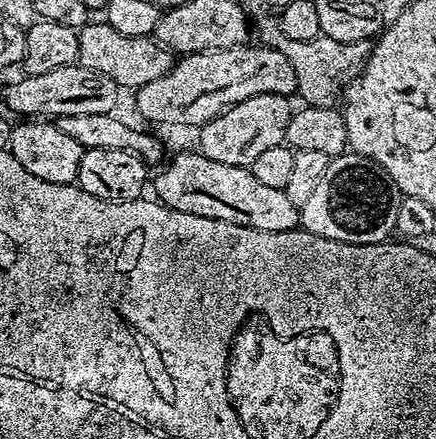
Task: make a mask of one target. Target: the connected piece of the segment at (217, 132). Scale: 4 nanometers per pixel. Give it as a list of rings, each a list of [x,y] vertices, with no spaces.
[[[262,93],[258,97],[250,97],[246,101],[227,107],[218,117],[195,128],[199,158],[231,167],[251,168],[254,160],[263,151],[284,143],[286,125],[290,125],[290,117],[294,110],[292,101],[287,95]]]

